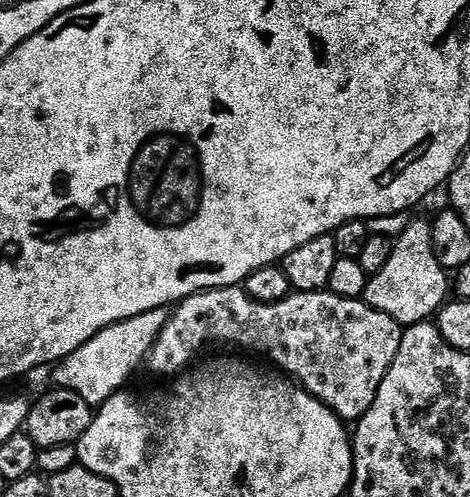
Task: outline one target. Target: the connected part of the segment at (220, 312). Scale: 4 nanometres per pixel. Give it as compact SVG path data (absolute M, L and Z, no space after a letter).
M241 286L210 288L208 292L196 292L194 296L188 296L169 312L169 320L147 357L147 368L157 376L176 377L182 370L190 367L188 364L204 348L209 348L212 344L234 344L245 352L266 356L277 370L327 405L342 421L356 422L363 418L363 414L367 414L367 410L371 410L375 394L379 394L379 386L387 370L391 370L395 354L399 354L402 331L402 325L366 304L364 299L339 298L328 290L293 292L279 302L259 302L247 295Z

